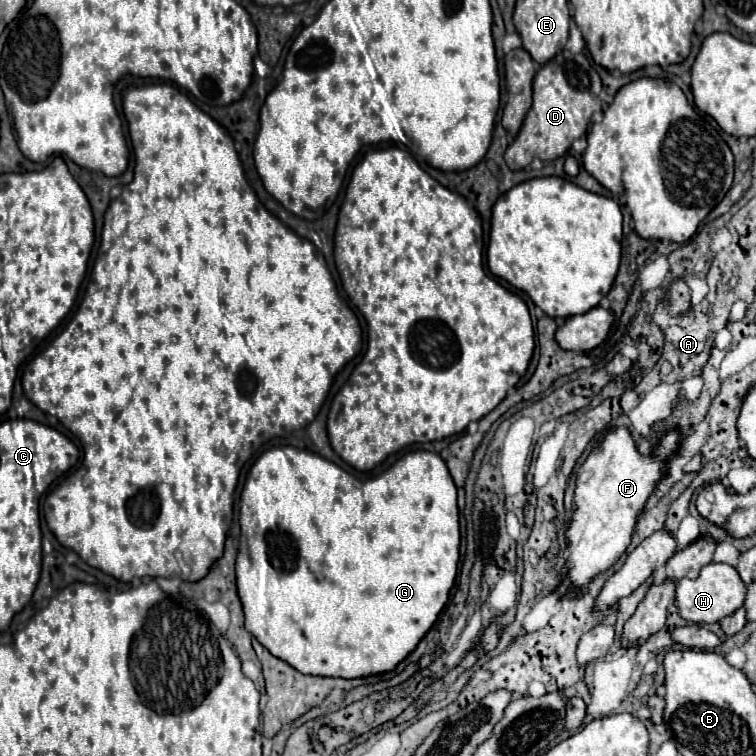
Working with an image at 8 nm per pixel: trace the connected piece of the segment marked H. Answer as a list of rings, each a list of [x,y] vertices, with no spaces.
[[[710,562],[700,570],[700,576],[696,580],[690,578],[678,580],[674,604],[684,620],[696,624],[712,624],[712,622],[720,622],[736,608],[740,608],[744,604],[744,598],[746,598],[746,584],[738,576],[736,568],[722,562]]]

